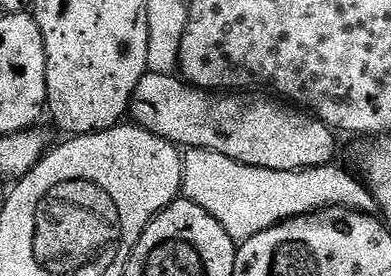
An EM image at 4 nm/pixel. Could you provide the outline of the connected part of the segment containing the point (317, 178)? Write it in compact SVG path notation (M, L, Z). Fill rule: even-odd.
M186 149L181 159L181 189L187 192L189 201L199 204L219 224L223 224L223 232L231 236L231 240L238 244L246 242L251 236L259 236L259 232L267 232L267 228L277 226L289 218L298 218L304 214L311 214L315 210L328 210L331 206L341 206L345 210L358 210L361 214L373 214L375 203L373 195L362 181L340 170L337 164L316 166L310 170L288 170L275 172L263 168L251 168L247 164L239 164L231 160L231 156L223 156L219 152L210 150Z

